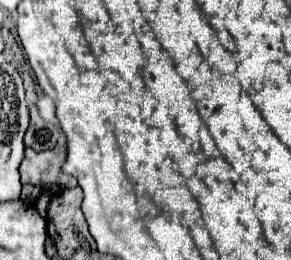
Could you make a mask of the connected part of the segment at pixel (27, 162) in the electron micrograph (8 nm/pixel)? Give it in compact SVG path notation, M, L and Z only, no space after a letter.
M59 143L55 149L47 151L25 149L25 157L19 167L21 183L33 183L39 187L45 183L69 183L69 179L65 179L61 171L65 159L67 159L65 143Z

